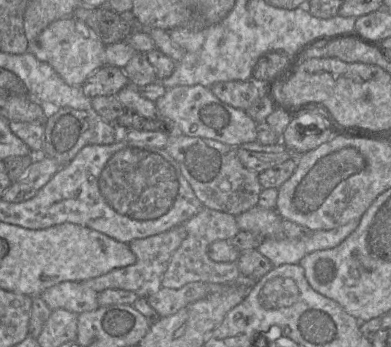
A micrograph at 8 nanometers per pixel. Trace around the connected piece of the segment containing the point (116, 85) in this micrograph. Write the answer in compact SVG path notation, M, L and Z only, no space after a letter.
M104 65L88 76L81 87L85 96L92 99L96 96L116 95L129 83L123 69Z

